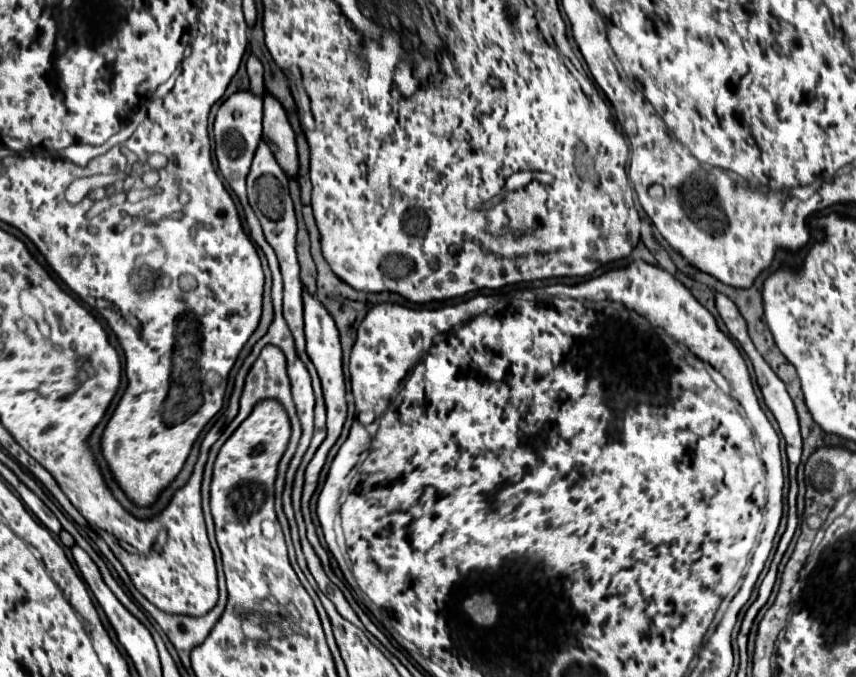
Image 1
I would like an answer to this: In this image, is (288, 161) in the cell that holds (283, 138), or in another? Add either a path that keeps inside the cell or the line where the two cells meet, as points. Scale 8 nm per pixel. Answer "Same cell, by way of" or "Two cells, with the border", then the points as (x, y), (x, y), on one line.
Same cell, by way of (289, 150)

